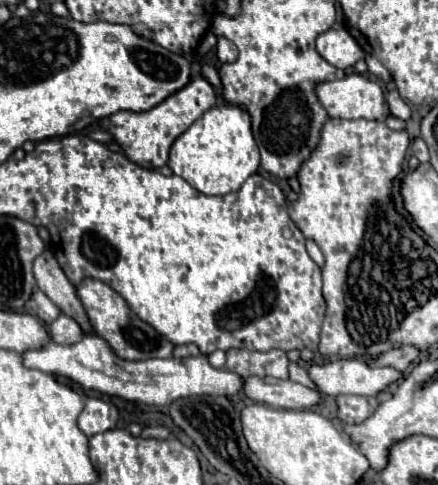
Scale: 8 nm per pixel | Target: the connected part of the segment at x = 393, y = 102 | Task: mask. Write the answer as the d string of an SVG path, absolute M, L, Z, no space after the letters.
M395 89L387 91L387 103L389 103L393 117L397 117L397 119L409 119L411 117L411 109L407 109L407 103L399 97L399 93Z

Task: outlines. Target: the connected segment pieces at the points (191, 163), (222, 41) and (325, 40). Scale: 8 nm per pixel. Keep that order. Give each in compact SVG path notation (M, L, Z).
M228 103L205 111L171 147L171 171L183 177L203 195L227 195L237 191L245 179L259 169L259 149L251 133L251 119L243 107Z
M219 37L219 41L217 41L217 57L223 63L231 63L231 61L237 59L237 47L229 39Z
M335 27L317 37L317 51L323 59L327 59L333 67L347 69L353 67L359 59L365 57L363 49L349 35L345 27Z

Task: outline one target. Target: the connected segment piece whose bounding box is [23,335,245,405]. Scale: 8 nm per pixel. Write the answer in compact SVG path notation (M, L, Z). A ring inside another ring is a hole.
M85 335L79 343L59 345L49 341L39 351L25 351L23 363L31 369L53 373L59 377L69 377L85 389L101 391L105 395L121 397L125 401L147 403L147 405L169 405L181 397L193 395L225 395L233 397L243 391L245 379L235 371L223 367L217 369L207 361L207 355L197 357L171 357L171 359L145 359L145 361L125 361L115 355L109 343L101 337Z

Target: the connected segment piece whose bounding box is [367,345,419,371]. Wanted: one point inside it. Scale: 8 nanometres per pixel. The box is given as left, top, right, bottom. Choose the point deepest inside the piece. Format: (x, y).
(401, 358)

